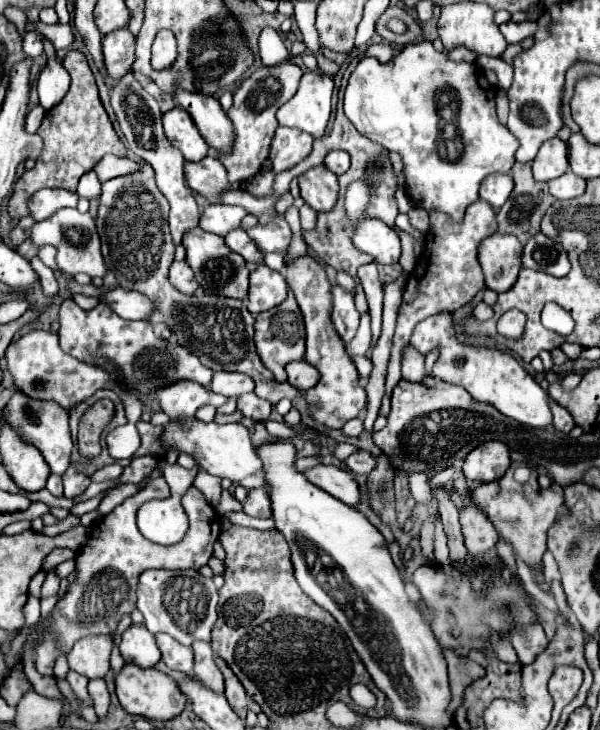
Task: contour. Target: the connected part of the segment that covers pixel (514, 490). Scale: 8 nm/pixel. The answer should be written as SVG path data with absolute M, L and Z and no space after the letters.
M512 463L512 467L498 481L470 485L470 491L468 491L466 497L452 491L452 501L456 503L458 509L476 507L478 511L484 511L488 515L488 519L492 521L492 525L498 529L498 535L504 541L508 541L514 547L516 555L522 557L522 561L532 569L538 587L542 591L550 593L550 585L544 579L542 555L546 553L548 529L554 525L558 509L564 505L564 495L562 495L560 485L556 485L556 483L550 489L540 489L540 485L536 481L538 473L534 469L532 469L530 479L526 483L518 483L514 479L514 469L516 469L516 463Z

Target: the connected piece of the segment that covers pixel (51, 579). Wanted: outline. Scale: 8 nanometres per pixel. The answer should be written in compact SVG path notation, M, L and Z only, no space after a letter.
M50 571L50 573L46 575L44 585L42 585L42 599L48 599L48 597L56 595L56 593L58 593L58 585L60 585L60 579Z

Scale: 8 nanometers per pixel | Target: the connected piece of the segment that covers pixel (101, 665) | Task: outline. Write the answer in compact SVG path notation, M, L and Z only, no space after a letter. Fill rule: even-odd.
M90 635L84 639L78 639L72 651L66 655L68 665L72 671L78 671L80 675L88 679L104 677L110 669L110 651L112 651L112 637L110 635Z

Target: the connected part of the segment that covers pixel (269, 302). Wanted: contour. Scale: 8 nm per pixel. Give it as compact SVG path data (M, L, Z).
M258 265L258 269L250 275L250 297L248 311L258 315L272 307L278 307L286 299L288 285L284 277L266 265Z

